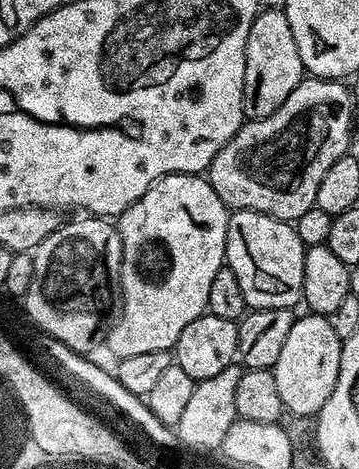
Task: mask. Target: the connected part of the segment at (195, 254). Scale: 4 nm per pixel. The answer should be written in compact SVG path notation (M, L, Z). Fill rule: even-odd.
M165 174L160 180L154 182L150 186L148 192L144 194L139 200L135 200L135 204L131 204L121 215L119 215L119 221L116 223L117 231L121 237L121 277L119 279L119 306L121 302L121 315L117 318L117 323L110 325L107 330L107 338L109 334L109 350L114 354L114 359L120 360L123 358L129 358L133 356L140 356L144 353L172 351L173 347L176 346L179 340L179 332L183 332L183 328L187 328L187 324L191 324L191 320L195 320L200 314L206 313L207 310L207 291L211 289L211 280L215 277L215 272L219 272L221 266L226 265L225 260L225 241L227 240L227 224L229 223L230 216L229 207L223 204L223 200L219 200L219 196L215 192L215 188L211 188L208 177L198 176L195 174Z

